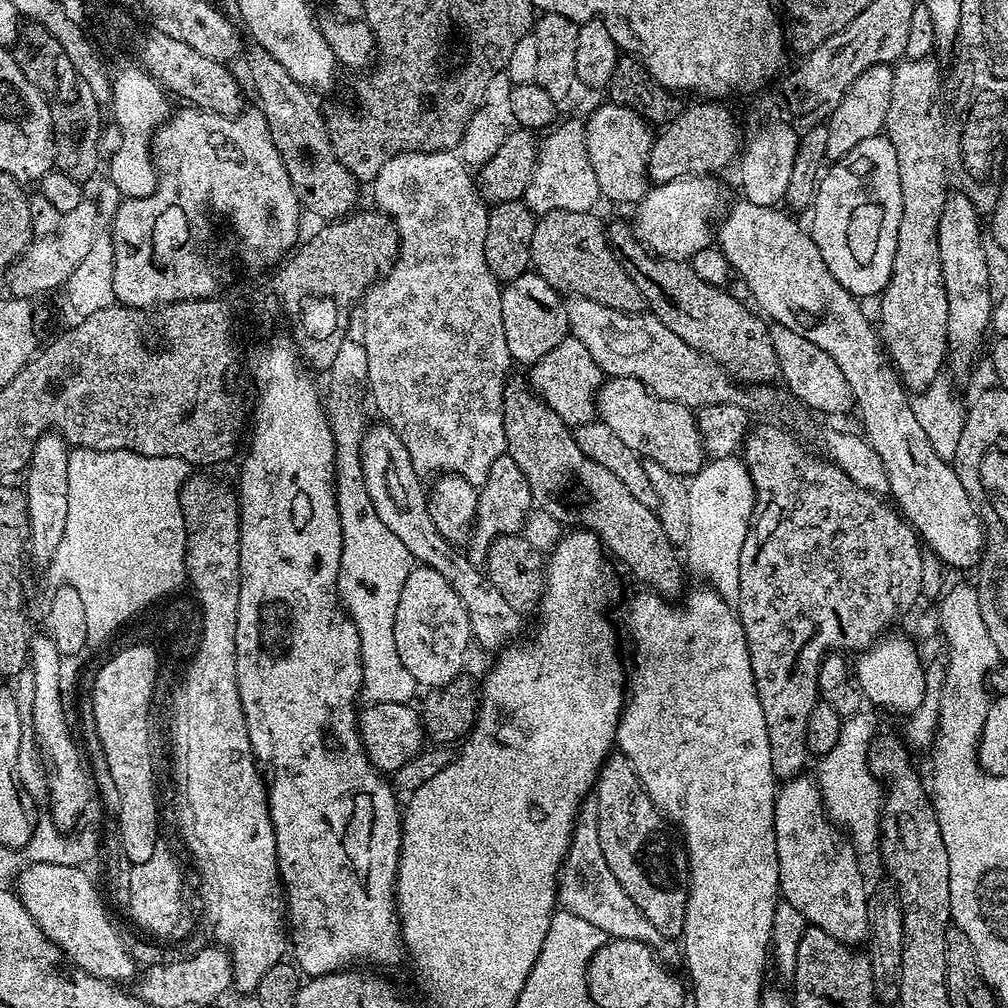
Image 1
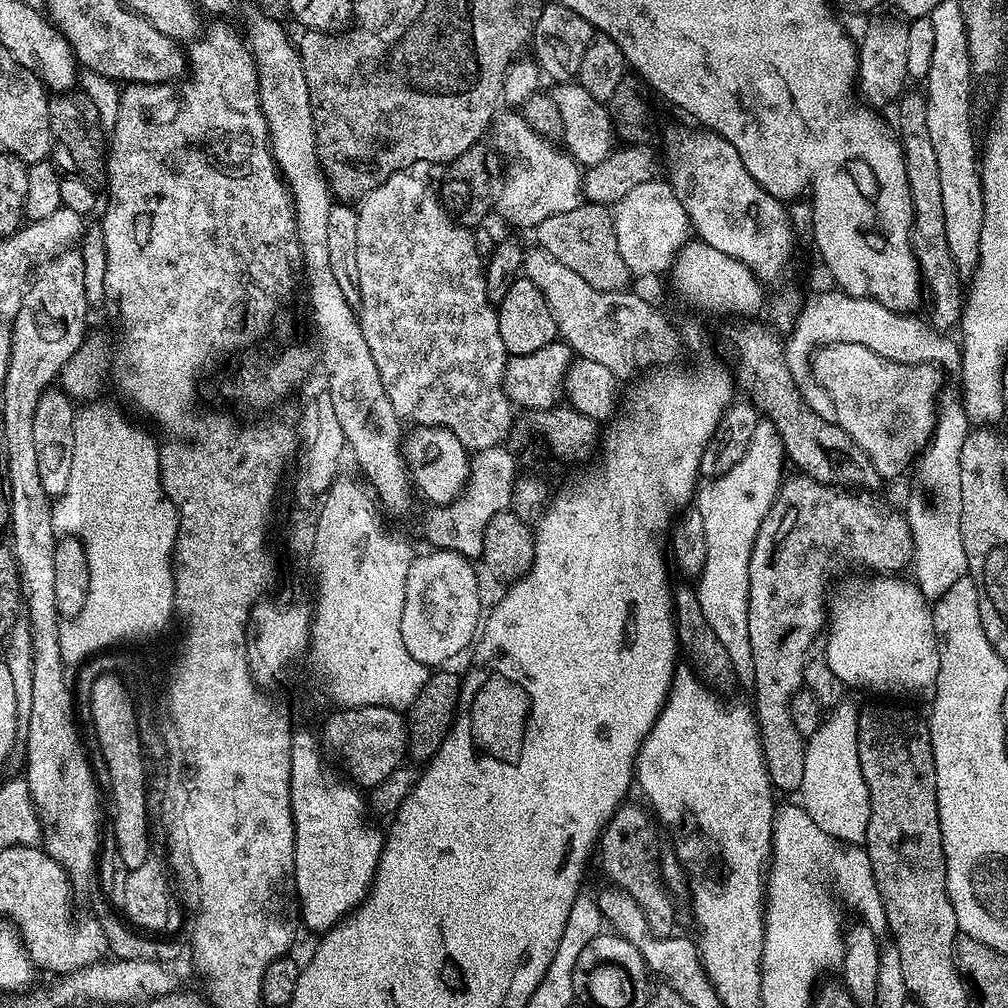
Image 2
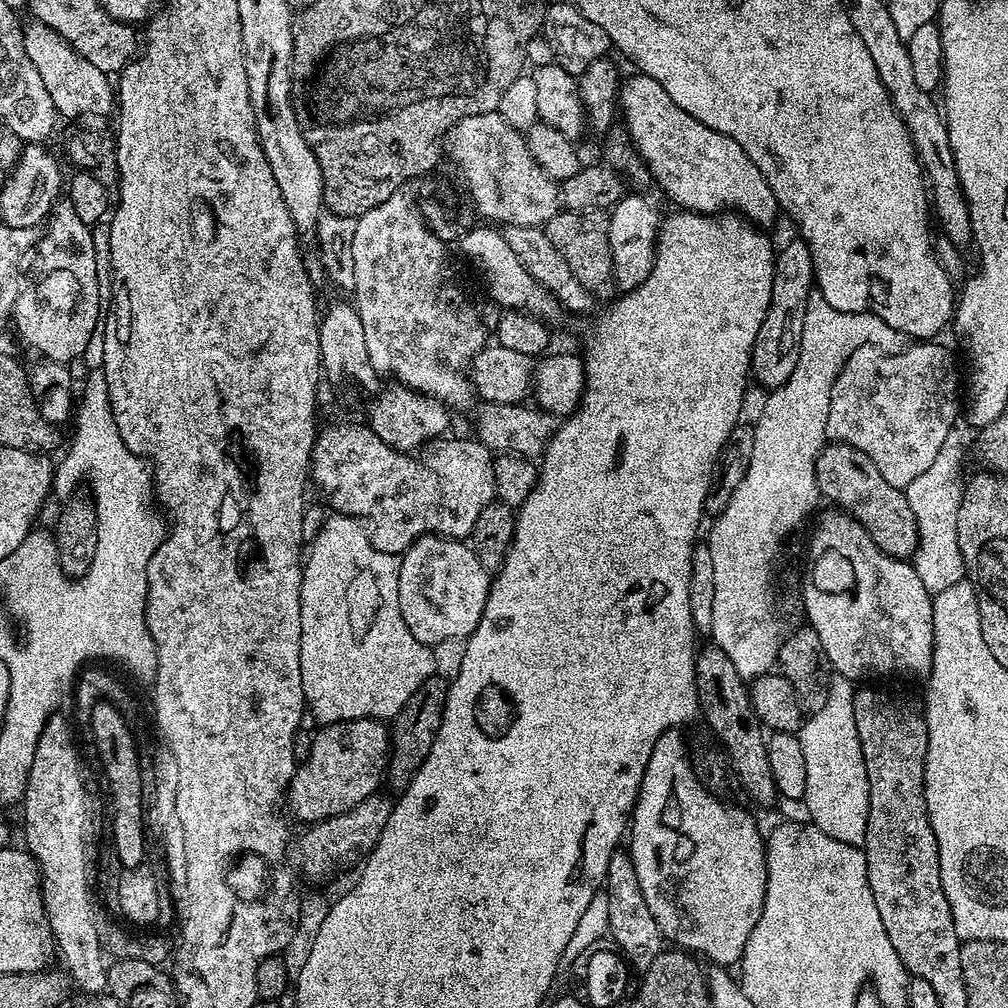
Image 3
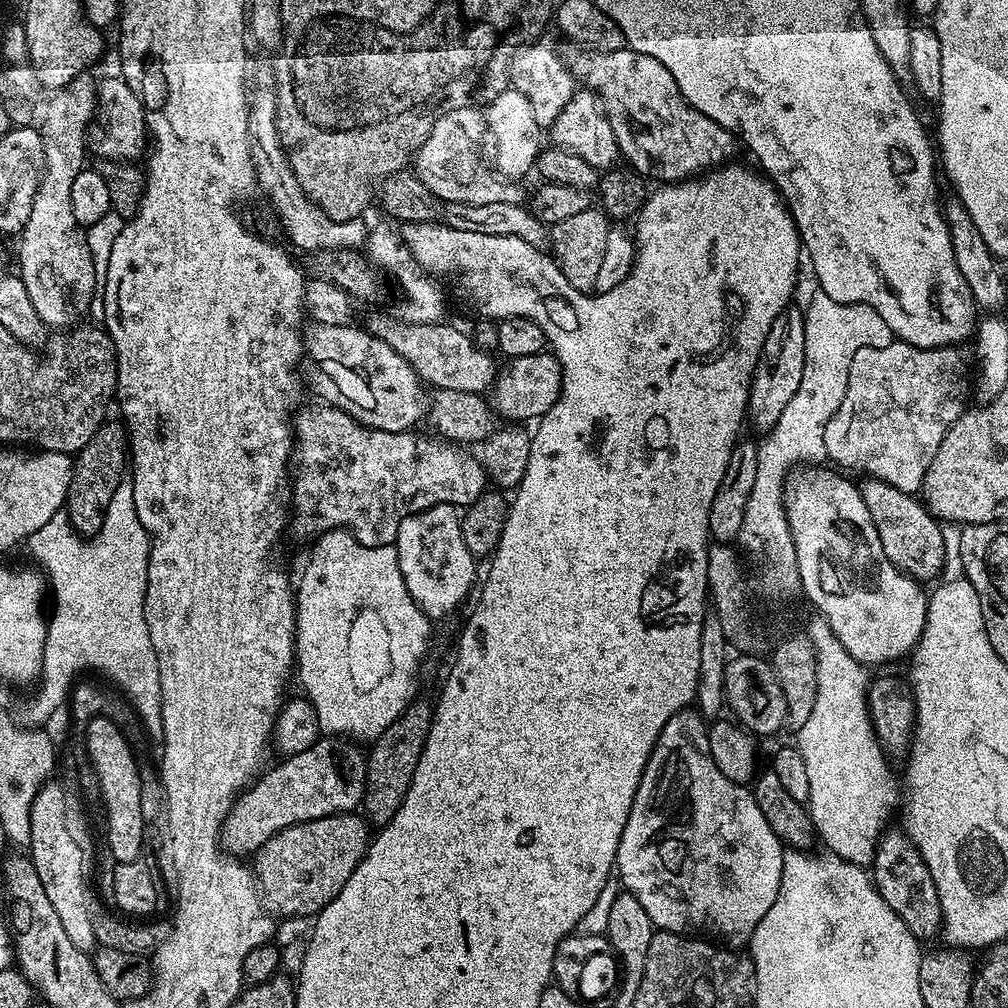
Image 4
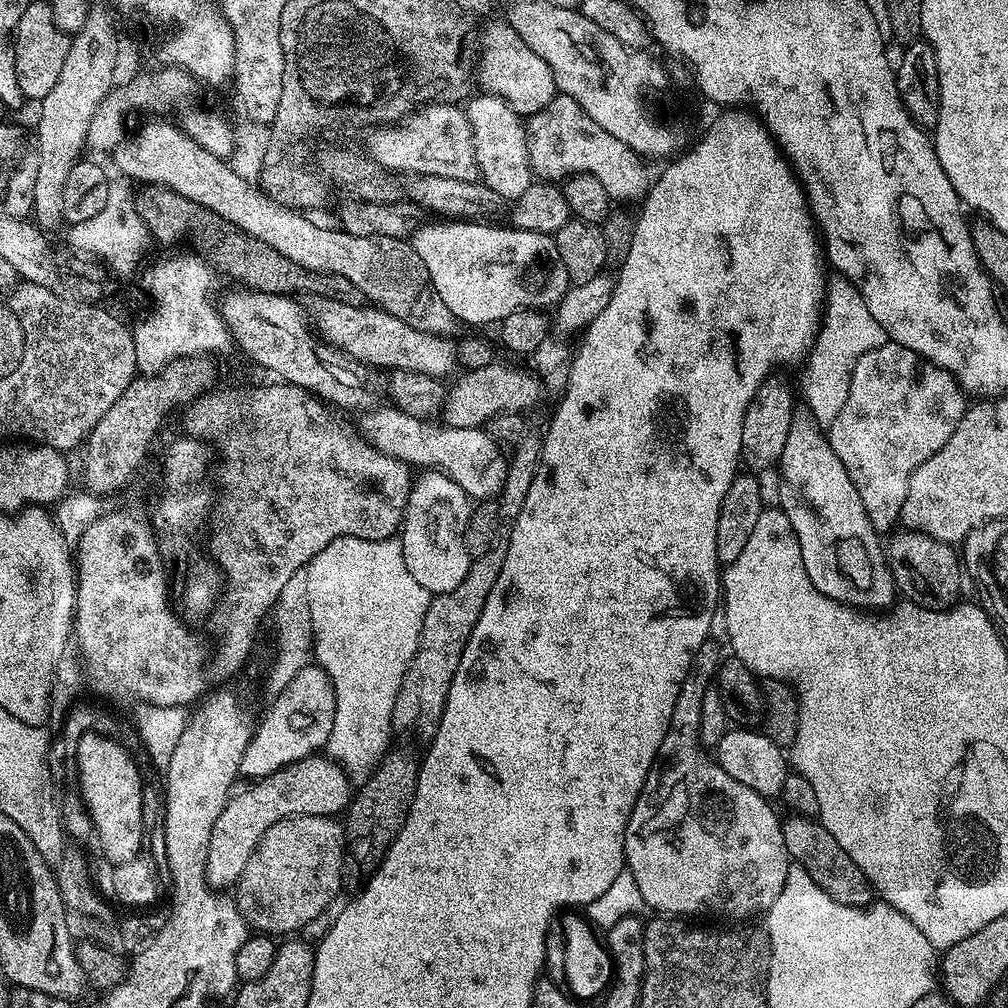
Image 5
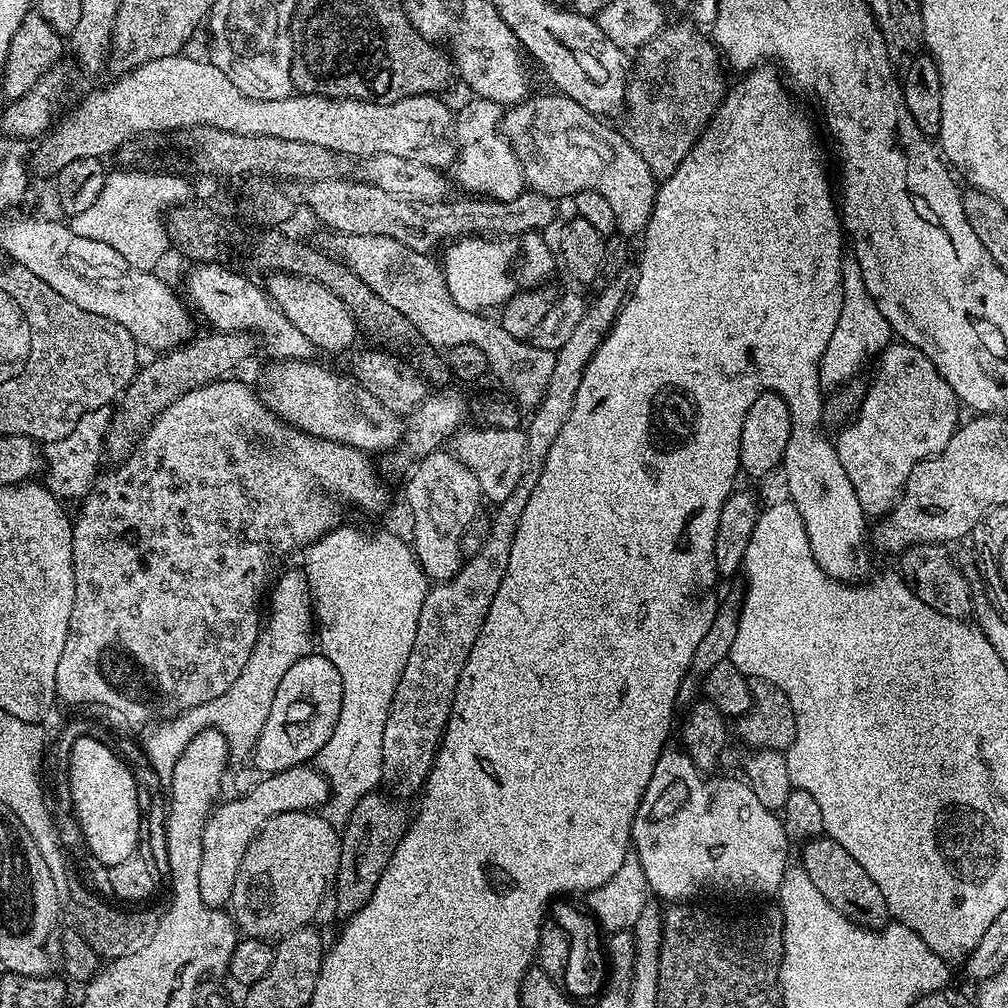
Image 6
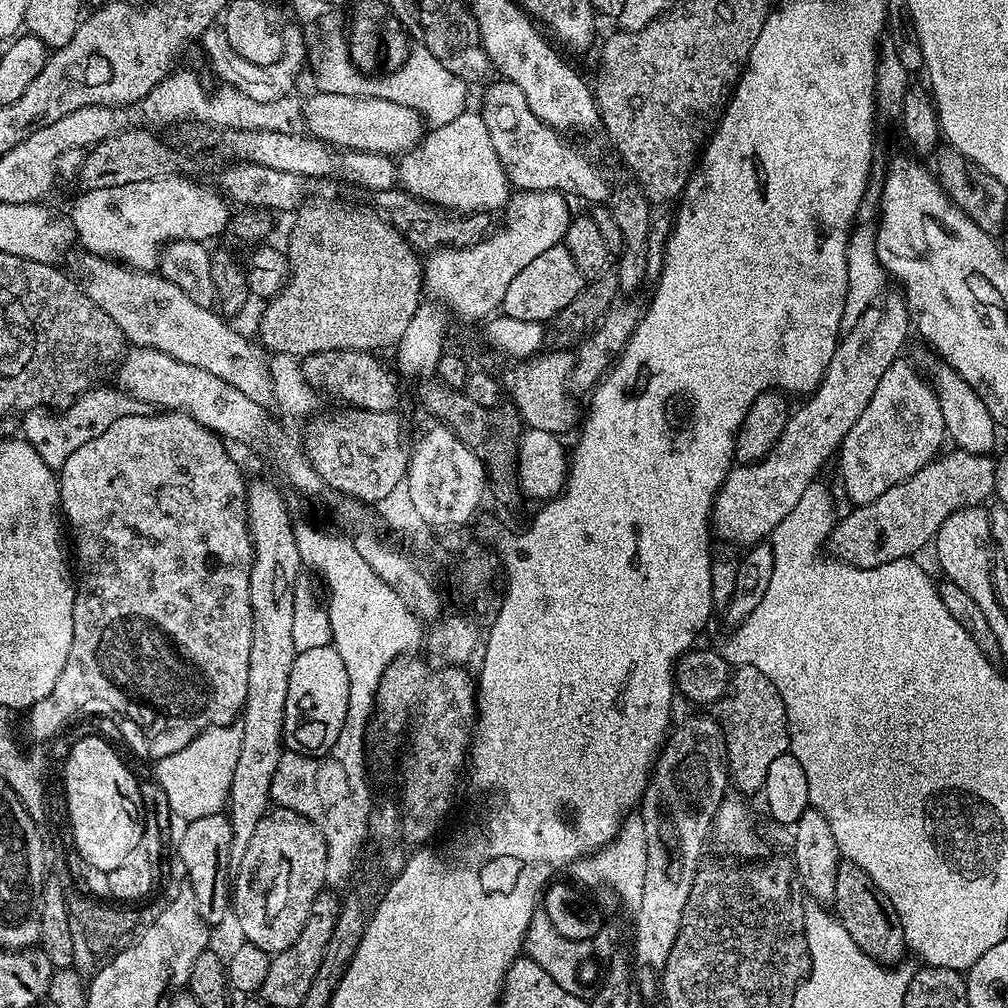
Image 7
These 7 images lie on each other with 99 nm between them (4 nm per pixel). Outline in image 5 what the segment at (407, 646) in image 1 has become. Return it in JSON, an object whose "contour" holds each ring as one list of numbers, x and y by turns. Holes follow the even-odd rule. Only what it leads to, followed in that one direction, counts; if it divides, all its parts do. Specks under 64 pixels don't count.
{"contour":[[425,471,415,477,408,505,404,507,404,522,398,533,406,570,414,574,430,593,450,592,464,578,473,557,468,555,464,535,473,505,470,498,445,472]]}

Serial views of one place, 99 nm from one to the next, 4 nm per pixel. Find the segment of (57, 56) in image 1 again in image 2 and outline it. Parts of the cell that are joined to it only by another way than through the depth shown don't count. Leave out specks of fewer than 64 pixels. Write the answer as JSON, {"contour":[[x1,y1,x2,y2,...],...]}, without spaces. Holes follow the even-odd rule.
{"contour":[[79,90,61,92,48,101,54,164,61,173,76,177,89,187,100,190,106,184,106,132,98,122,94,102]]}

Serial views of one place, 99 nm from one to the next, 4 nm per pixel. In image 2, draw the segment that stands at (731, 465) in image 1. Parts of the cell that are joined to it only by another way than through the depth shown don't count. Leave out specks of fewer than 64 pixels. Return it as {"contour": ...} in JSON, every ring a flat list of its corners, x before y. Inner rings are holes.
{"contour":[[766,418,757,419,754,434,750,434,750,446,746,454,742,454,742,462,734,466,724,476,718,476,707,481,708,485,701,487,694,496,694,507,701,511,703,529,706,530,706,562,698,583,695,585,696,597,702,606,702,614,706,614,706,622,710,622,710,630,718,634,718,642,726,646,726,654,730,654,730,662,737,681,748,686,755,685,754,666,752,665,752,650,750,648,750,558,754,550,756,535,762,522,768,517,780,486,786,479,784,473,786,455,776,428]]}

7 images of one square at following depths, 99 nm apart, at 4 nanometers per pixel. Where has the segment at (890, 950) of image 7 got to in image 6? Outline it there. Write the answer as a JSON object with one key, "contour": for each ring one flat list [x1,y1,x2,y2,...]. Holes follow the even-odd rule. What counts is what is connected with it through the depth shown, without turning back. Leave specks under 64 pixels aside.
{"contour":[[827,834,813,836,803,845,804,853,801,854,799,863,806,870,810,882,818,886,818,894,838,910,848,920,853,920,862,928,879,930,889,923,890,913,886,906,886,898,882,898,882,890,874,886,874,878,854,862,854,858,838,842,834,842]]}

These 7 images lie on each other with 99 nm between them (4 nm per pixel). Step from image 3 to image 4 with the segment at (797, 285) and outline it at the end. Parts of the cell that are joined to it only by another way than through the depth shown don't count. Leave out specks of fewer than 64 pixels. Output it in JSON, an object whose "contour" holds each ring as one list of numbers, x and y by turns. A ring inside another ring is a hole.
{"contour":[[787,309,774,320,752,377,751,390,748,392,748,416,761,432,767,432,777,424,802,380,805,366,805,322,803,311,794,309]]}

